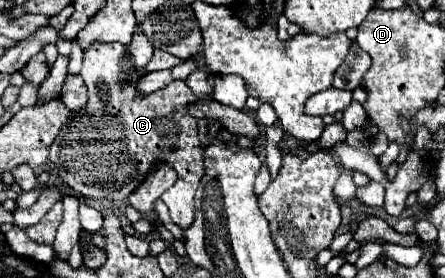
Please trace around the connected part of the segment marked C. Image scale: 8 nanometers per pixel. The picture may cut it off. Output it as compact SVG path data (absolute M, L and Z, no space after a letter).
M136 26L130 46L122 46L118 42L108 42L108 44L92 42L84 50L84 64L80 72L88 88L88 104L82 108L82 112L72 114L74 120L70 118L66 126L60 130L58 138L50 146L48 160L58 170L58 176L62 178L62 182L68 184L76 194L94 198L106 206L112 206L114 202L124 202L128 194L146 178L148 170L156 162L168 162L178 172L178 180L174 188L162 194L162 200L170 210L172 222L178 224L180 228L186 228L194 220L194 192L204 174L204 164L202 164L204 156L202 156L202 146L196 132L198 130L196 120L186 112L186 104L194 102L196 96L182 80L174 80L156 92L142 94L136 88L142 78L138 74L138 68L146 66L150 58L152 58L152 42L146 38L140 26Z

